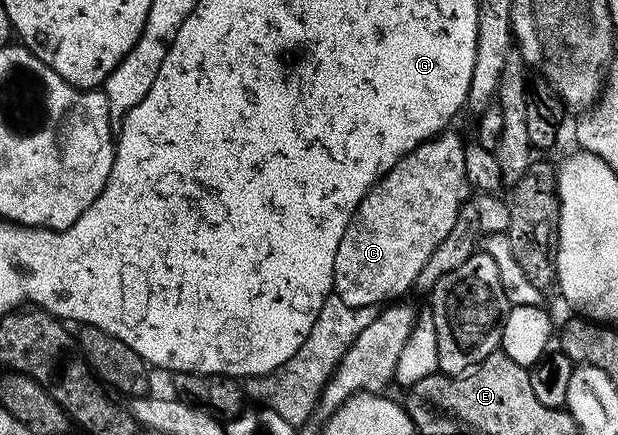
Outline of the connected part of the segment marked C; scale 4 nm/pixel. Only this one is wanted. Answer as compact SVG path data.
M443 131L428 141L422 141L408 155L404 155L364 195L356 207L340 247L336 247L334 264L334 292L348 307L381 306L394 303L415 286L424 263L436 251L456 223L458 207L464 200L462 189L467 188L464 155L466 145L456 134Z

